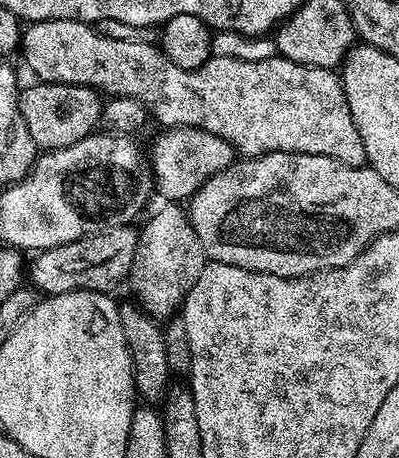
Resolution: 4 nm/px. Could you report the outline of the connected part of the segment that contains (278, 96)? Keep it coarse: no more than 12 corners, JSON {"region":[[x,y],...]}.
{"region":[[36,20],[35,81],[136,98],[246,158],[366,164],[339,73],[271,54],[184,70],[157,43]]}

